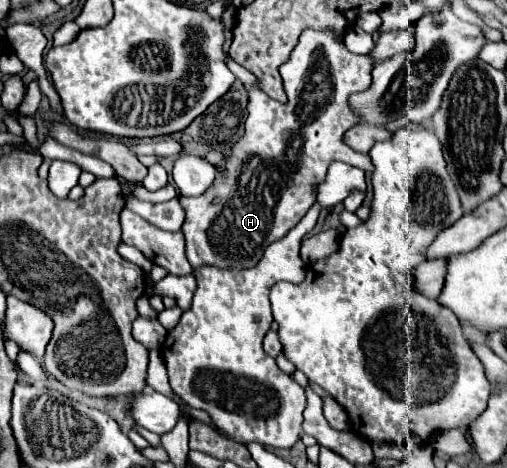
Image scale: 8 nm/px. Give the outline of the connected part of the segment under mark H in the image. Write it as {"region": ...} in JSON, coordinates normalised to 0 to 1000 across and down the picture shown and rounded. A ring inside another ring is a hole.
{"region":[[[602,62],[590,79],[590,96],[574,113],[574,126],[550,147],[558,169],[558,190],[566,199],[566,216],[542,216],[527,207],[519,194],[503,186],[503,165],[479,147],[452,118],[452,103],[460,83],[456,66],[444,66],[444,92],[440,98],[448,118],[452,147],[479,173],[479,182],[491,194],[491,250],[483,259],[483,284],[479,293],[456,314],[452,327],[444,327],[444,344],[428,353],[428,361],[440,361],[440,370],[428,370],[420,395],[389,417],[369,421],[353,417],[353,434],[365,451],[365,476],[361,476],[361,502],[369,519],[369,553],[377,558],[377,571],[396,566],[424,566],[424,571],[499,571],[503,558],[511,558],[527,532],[527,524],[550,515],[550,506],[562,506],[562,498],[590,476],[590,468],[606,455],[606,447],[617,434],[613,400],[621,391],[641,387],[641,370],[653,344],[677,344],[696,357],[716,361],[720,370],[736,365],[736,348],[728,331],[712,331],[684,314],[677,306],[677,284],[704,267],[704,250],[688,237],[684,207],[692,199],[720,194],[732,182],[732,126],[716,118],[700,118],[684,105],[677,79],[669,71],[645,71],[625,62]]]}

